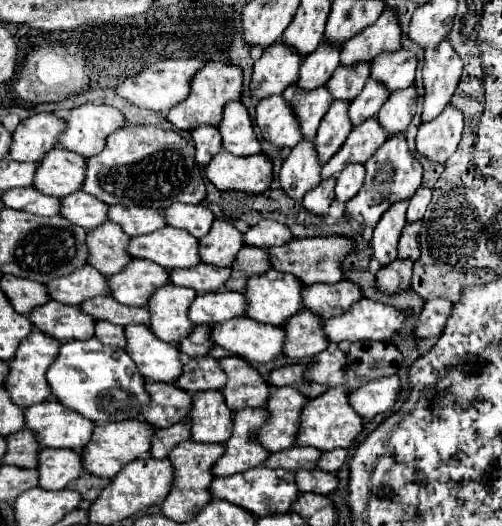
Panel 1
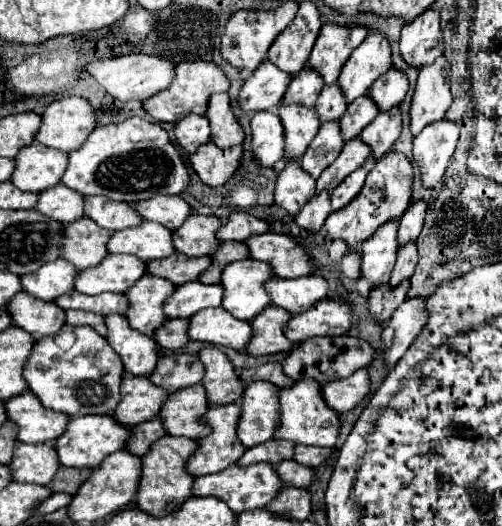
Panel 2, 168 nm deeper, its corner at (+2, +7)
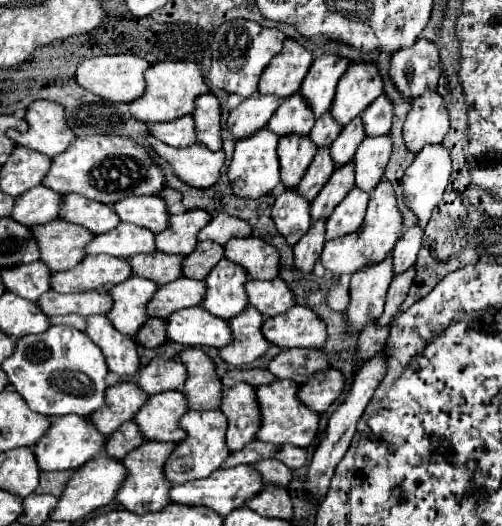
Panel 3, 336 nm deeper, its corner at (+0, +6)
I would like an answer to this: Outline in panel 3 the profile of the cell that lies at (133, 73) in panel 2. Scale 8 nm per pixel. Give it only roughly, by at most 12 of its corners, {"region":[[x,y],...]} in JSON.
{"region":[[134,54],[98,56],[76,82],[104,102],[132,102],[150,64]]}

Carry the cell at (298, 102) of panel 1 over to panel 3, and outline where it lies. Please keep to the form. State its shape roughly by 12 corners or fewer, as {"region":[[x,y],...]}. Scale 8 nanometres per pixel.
{"region":[[280,138],[280,182],[298,186],[314,160],[310,138]]}

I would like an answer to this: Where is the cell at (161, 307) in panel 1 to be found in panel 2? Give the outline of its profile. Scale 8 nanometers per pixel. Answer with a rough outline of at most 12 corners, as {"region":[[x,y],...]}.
{"region":[[140,277],[126,293],[130,325],[144,335],[168,321],[164,303],[176,285]]}

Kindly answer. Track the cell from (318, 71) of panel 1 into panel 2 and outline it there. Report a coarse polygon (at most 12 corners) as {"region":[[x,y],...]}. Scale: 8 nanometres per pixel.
{"region":[[304,67],[282,101],[314,107],[324,79]]}

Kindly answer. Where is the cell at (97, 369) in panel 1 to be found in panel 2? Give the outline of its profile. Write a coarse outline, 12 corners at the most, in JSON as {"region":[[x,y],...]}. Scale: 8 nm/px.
{"region":[[88,325],[40,337],[24,369],[42,405],[112,415],[124,367]]}

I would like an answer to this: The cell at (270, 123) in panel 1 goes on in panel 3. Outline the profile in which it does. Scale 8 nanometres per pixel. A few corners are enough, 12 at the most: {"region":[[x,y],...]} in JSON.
{"region":[[276,134],[236,142],[228,180],[262,198],[280,184]]}

